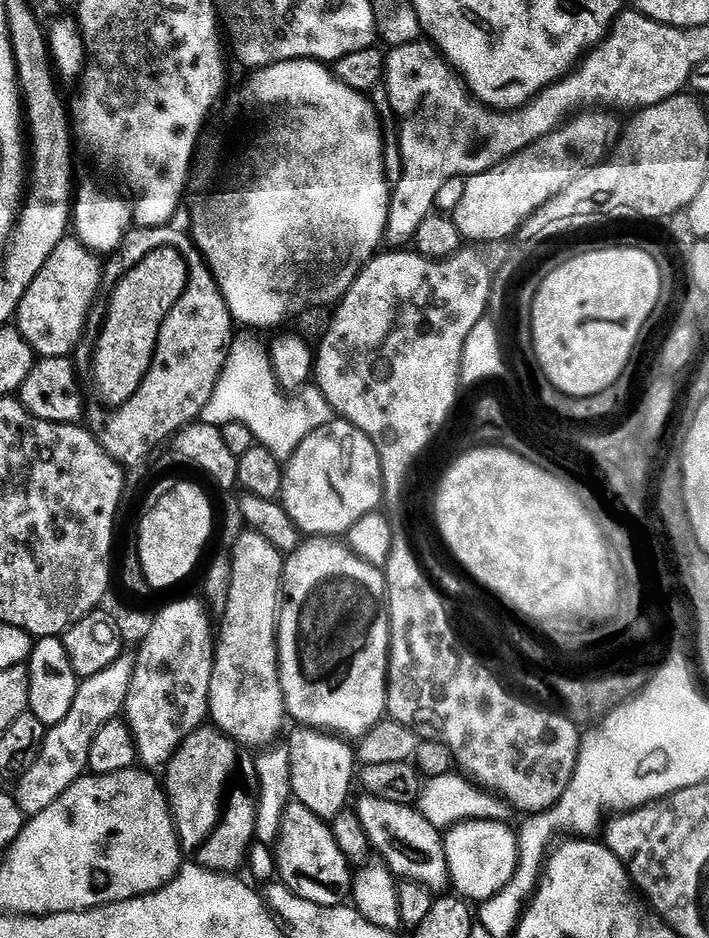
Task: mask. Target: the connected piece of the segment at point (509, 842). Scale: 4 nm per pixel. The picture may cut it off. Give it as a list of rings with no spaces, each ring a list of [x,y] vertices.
[[[465,820],[451,825],[444,836],[448,879],[465,901],[483,902],[494,898],[514,878],[520,865],[520,841],[517,833],[499,820]]]

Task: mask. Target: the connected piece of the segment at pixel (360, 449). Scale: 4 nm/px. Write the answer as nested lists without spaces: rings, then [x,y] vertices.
[[[339,418],[315,428],[286,462],[282,508],[308,538],[340,538],[360,519],[371,517],[384,499],[384,482],[378,450],[371,438],[354,425]]]

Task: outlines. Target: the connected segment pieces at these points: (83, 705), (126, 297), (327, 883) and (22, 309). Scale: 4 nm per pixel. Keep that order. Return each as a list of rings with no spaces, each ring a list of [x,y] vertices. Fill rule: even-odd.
[[[122,654],[109,668],[102,670],[102,674],[94,674],[94,678],[79,681],[70,714],[66,714],[62,722],[51,725],[45,731],[42,750],[34,766],[30,766],[30,770],[26,770],[26,774],[15,781],[14,797],[25,817],[42,814],[46,806],[58,802],[58,798],[62,798],[62,794],[66,794],[66,790],[70,790],[70,786],[74,786],[74,782],[78,782],[88,772],[94,734],[98,734],[98,730],[102,730],[106,722],[117,719],[125,711],[136,663],[132,656]]]
[[[158,249],[148,254],[111,289],[106,318],[92,360],[94,382],[105,405],[123,403],[125,397],[138,389],[147,365],[154,358],[161,326],[187,285],[188,268],[183,257]]]
[[[292,802],[285,810],[281,820],[280,836],[274,845],[276,873],[279,883],[285,884],[298,898],[306,898],[306,902],[318,902],[318,906],[338,906],[349,903],[354,883],[354,868],[339,849],[338,842],[332,833],[329,823],[318,818],[306,806]]]
[[[65,238],[54,254],[46,258],[46,266],[42,266],[34,282],[30,282],[30,290],[26,290],[14,317],[15,327],[37,357],[73,355],[76,343],[84,336],[92,303],[102,292],[103,276],[101,257],[75,238]]]

